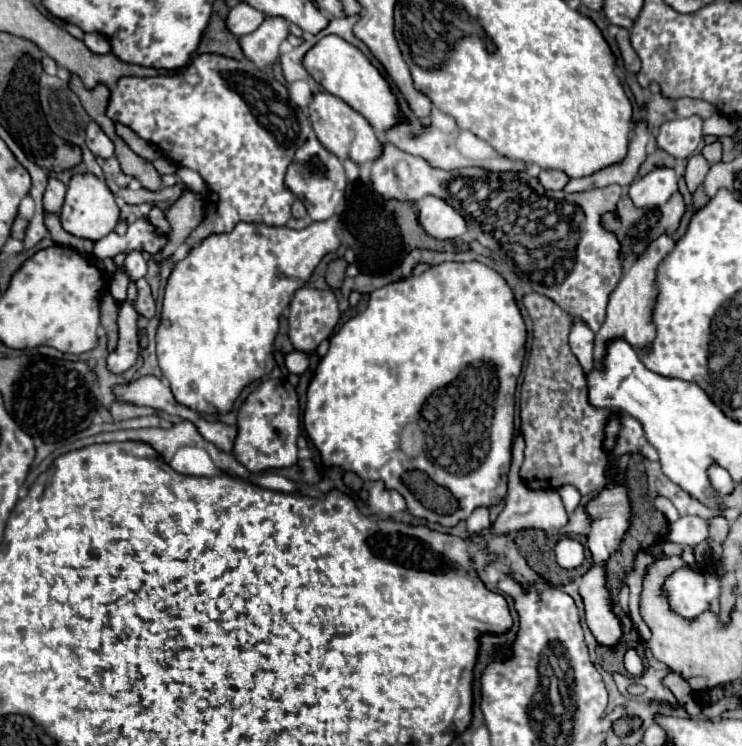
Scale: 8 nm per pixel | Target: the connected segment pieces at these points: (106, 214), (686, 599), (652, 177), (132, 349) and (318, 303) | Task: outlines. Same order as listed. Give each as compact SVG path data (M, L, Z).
M84 173L84 175L72 177L72 181L68 185L64 207L60 211L60 219L62 219L62 227L68 233L82 237L82 239L98 241L98 239L106 237L110 231L114 231L114 227L120 221L120 209L114 201L112 191L106 187L106 183L92 173Z
M710 557L706 565L700 565L696 569L676 569L672 575L666 577L662 591L668 599L670 609L676 615L692 621L700 613L710 611L718 605L722 591L718 563Z
M658 167L652 173L636 179L628 191L636 207L664 205L678 191L678 175L670 167Z
M134 282L128 286L127 297L118 311L118 342L108 355L108 369L112 373L128 371L139 357L138 313L134 307L137 289Z
M302 287L290 303L290 341L298 351L314 351L338 323L338 301L332 291Z

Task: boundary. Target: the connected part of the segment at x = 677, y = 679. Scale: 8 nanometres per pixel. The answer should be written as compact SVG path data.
M680 673L666 675L664 683L672 689L672 693L676 695L678 701L682 701L682 703L690 703L692 701L692 687L690 687L690 683Z

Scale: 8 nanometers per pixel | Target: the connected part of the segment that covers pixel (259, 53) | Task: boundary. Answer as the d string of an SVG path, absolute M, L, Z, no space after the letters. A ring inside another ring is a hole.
M266 17L254 33L240 37L244 55L260 69L272 65L280 55L280 43L288 37L288 25L284 17Z

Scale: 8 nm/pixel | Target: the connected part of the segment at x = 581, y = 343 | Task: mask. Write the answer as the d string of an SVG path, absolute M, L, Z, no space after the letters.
M574 317L572 327L570 327L568 341L570 341L572 353L578 357L580 365L584 367L586 373L590 371L590 367L594 367L594 359L592 359L592 353L594 353L594 340L595 334L591 329L588 329L588 325L586 325L582 319Z

